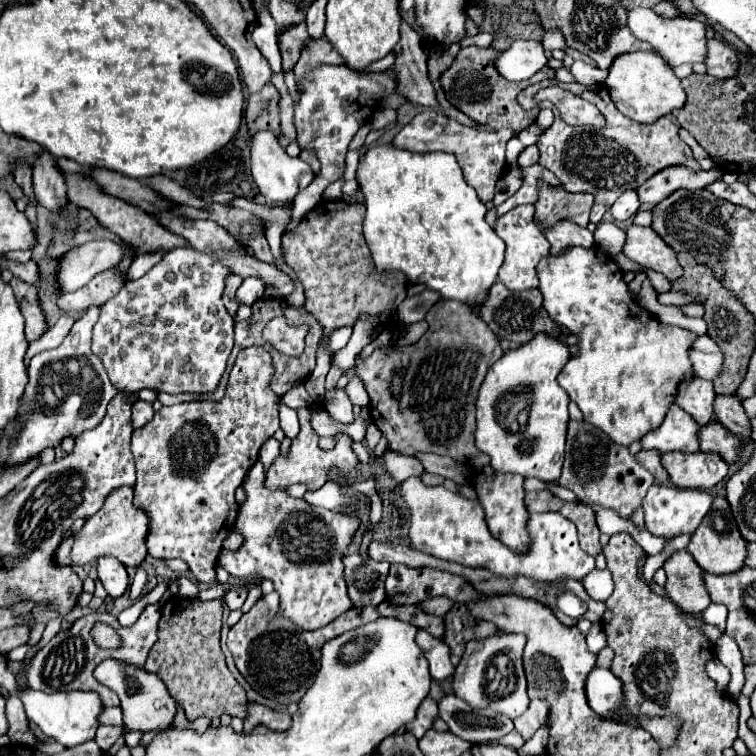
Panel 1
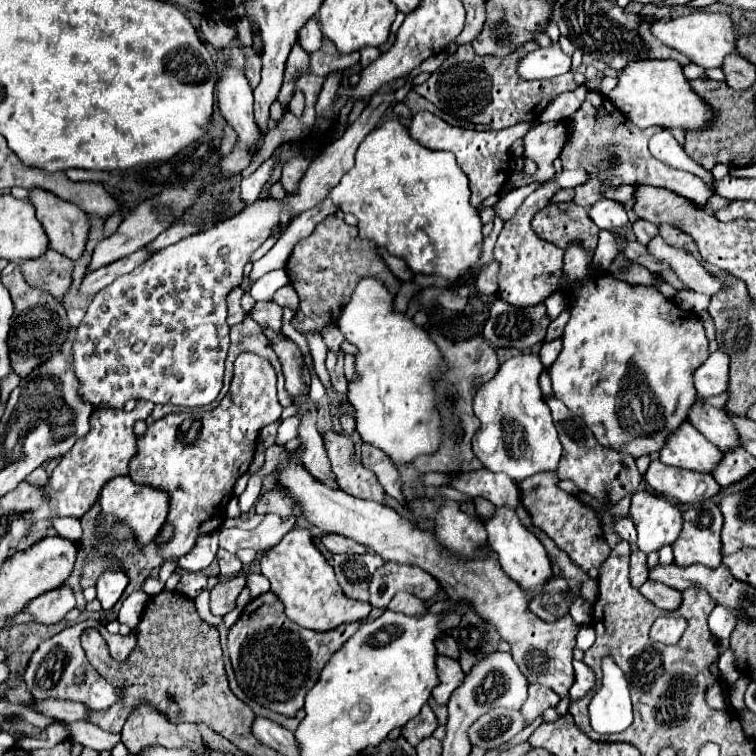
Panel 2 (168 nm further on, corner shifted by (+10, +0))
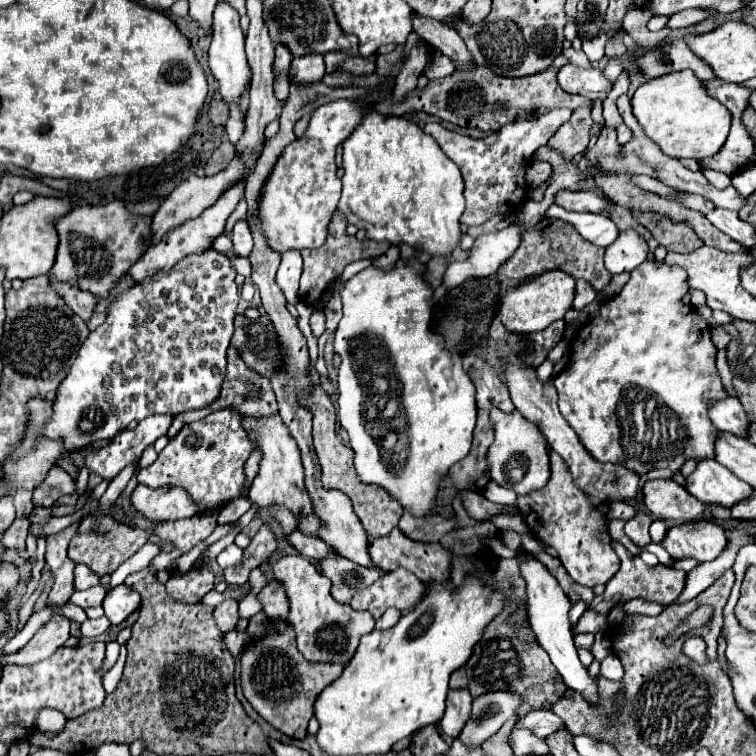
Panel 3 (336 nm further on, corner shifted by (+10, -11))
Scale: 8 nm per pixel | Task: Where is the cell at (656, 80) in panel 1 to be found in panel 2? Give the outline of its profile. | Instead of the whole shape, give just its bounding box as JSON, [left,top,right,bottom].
[608,60,714,128]

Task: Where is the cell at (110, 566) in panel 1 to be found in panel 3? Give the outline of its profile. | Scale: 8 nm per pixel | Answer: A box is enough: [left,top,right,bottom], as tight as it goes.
[104,585,142,625]

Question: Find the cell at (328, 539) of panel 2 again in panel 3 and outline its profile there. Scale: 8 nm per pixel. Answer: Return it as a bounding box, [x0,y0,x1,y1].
[286,529,332,561]

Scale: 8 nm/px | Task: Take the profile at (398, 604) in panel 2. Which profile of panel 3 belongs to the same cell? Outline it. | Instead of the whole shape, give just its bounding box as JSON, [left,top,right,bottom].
[376,609,400,629]

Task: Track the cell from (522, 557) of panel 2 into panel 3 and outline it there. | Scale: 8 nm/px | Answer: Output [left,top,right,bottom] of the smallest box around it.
[520,557,600,705]

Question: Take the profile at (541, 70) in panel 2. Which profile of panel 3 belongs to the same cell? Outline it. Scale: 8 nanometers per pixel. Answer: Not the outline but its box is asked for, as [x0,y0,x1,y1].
[558,65,612,95]

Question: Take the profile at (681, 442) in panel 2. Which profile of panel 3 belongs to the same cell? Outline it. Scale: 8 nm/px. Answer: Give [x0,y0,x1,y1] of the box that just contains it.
[686,459,752,509]

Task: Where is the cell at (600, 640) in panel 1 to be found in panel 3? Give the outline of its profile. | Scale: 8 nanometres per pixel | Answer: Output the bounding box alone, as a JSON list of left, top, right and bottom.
[600,655,624,681]

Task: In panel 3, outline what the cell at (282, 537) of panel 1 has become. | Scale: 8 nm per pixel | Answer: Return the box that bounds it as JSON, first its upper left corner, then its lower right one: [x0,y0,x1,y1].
[274,555,374,665]

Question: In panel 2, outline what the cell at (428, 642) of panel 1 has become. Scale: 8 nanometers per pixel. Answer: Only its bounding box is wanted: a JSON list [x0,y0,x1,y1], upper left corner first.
[432,654,464,704]

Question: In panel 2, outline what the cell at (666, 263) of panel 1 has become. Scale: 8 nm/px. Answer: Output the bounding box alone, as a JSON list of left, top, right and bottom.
[646,236,720,296]

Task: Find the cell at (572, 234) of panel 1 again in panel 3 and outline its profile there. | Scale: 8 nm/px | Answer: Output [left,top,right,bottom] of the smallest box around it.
[574,279,598,309]

